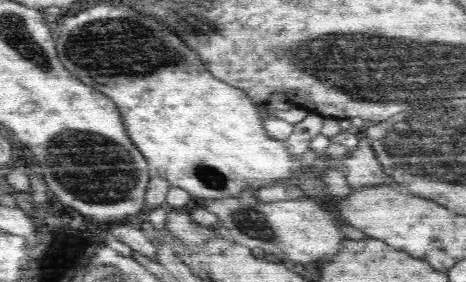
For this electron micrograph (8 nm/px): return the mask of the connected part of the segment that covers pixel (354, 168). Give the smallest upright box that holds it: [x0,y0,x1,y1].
[341,137,395,189]

